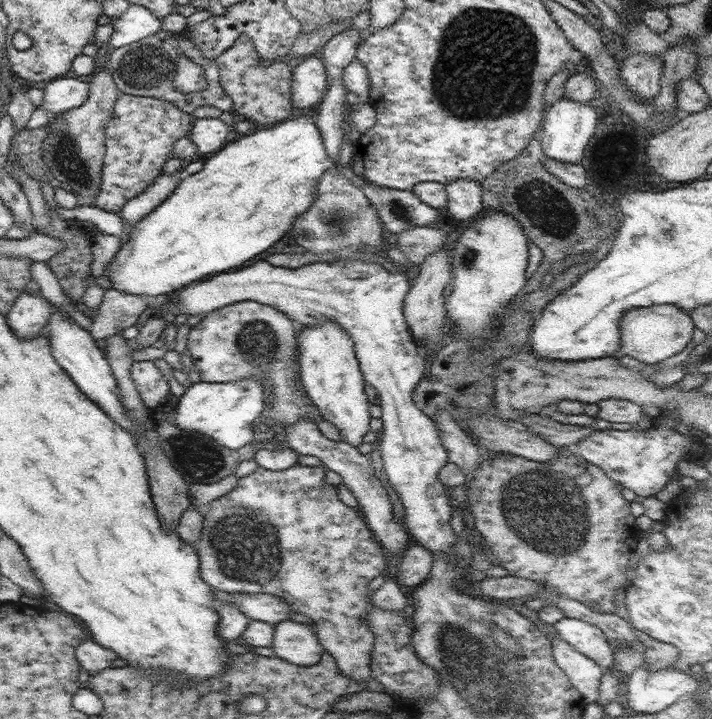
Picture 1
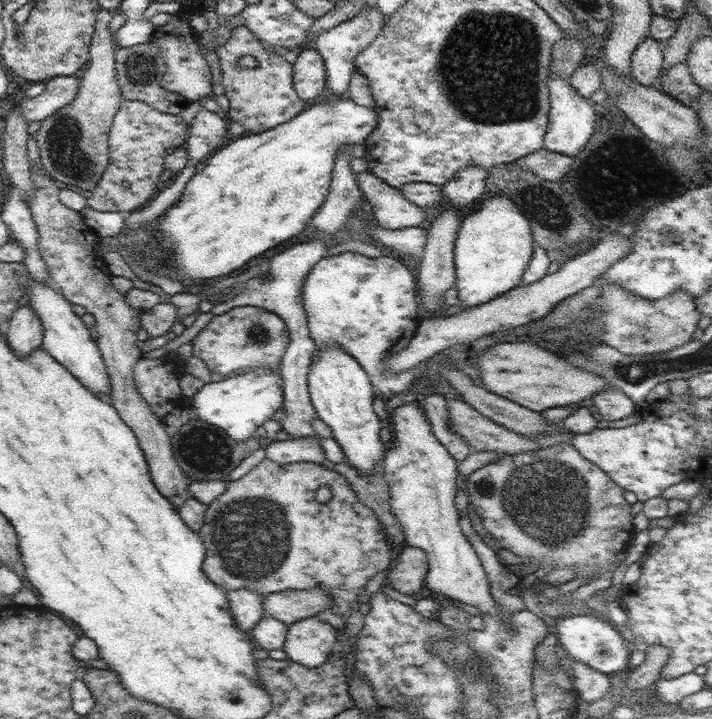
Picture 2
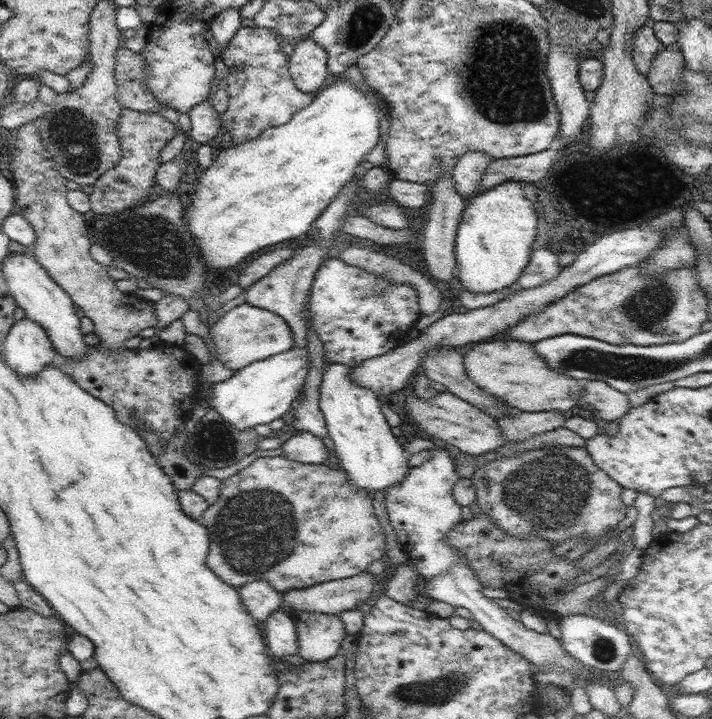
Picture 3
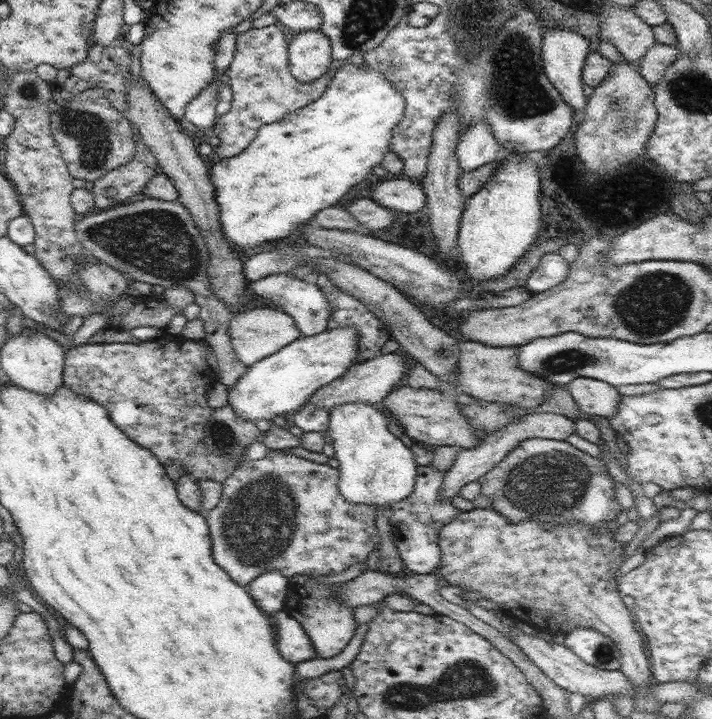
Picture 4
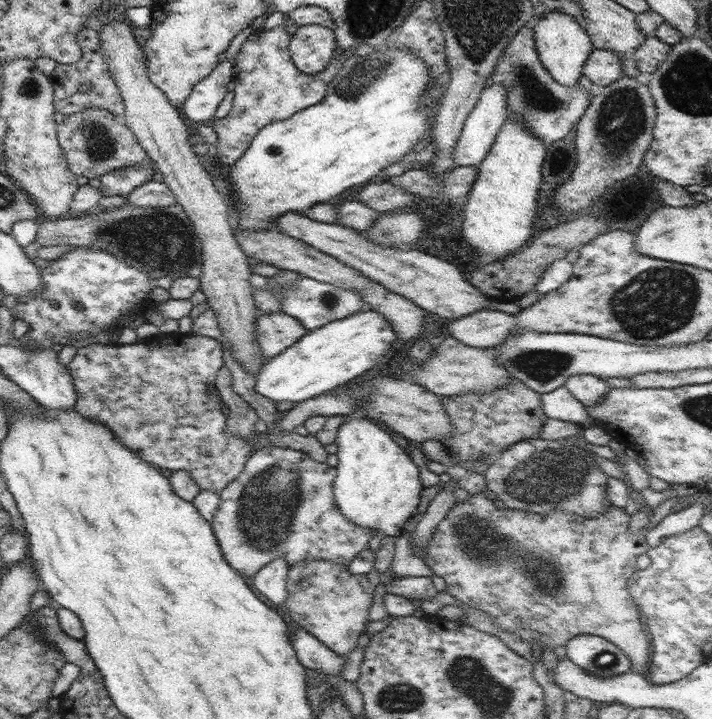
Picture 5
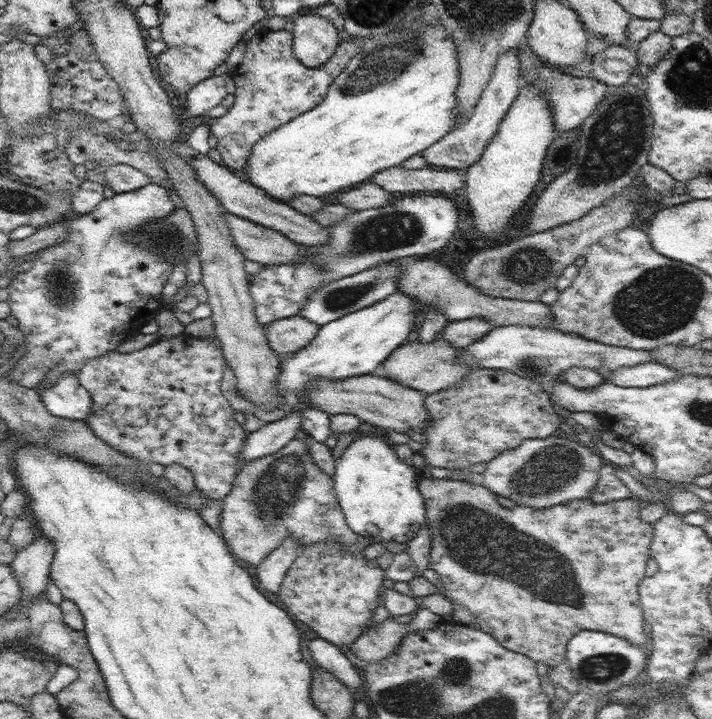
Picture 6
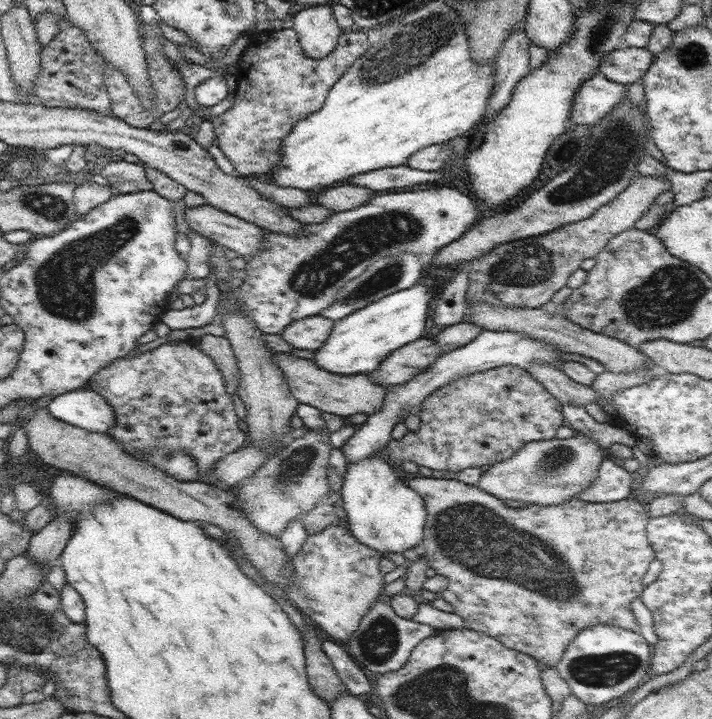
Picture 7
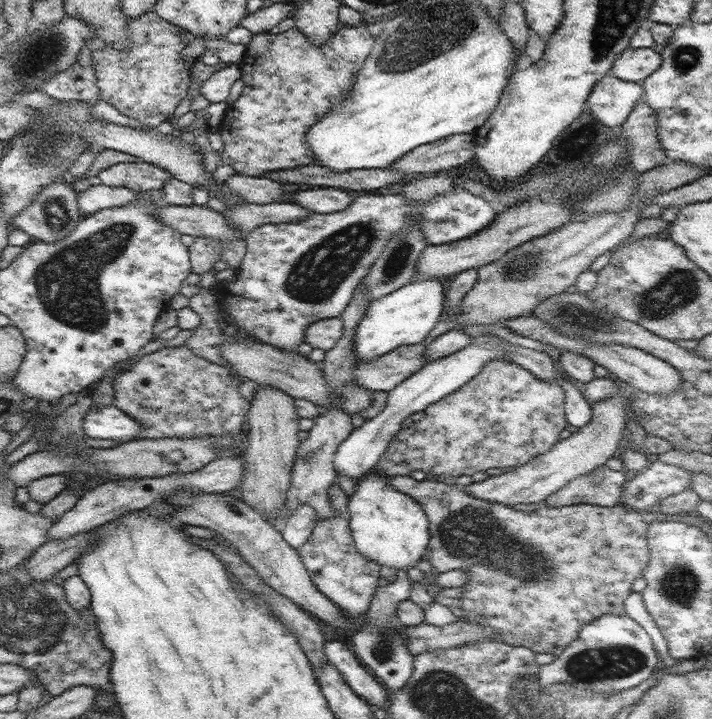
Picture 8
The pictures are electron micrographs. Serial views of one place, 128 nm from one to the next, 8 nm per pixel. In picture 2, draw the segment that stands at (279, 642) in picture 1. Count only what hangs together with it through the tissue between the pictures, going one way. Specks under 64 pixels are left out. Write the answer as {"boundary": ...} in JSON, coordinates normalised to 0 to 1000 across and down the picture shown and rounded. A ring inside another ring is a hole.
{"boundary":[[[445,857],[430,858],[403,869],[403,885],[397,897],[407,918],[435,929],[458,921],[472,903],[473,880],[461,865]]]}

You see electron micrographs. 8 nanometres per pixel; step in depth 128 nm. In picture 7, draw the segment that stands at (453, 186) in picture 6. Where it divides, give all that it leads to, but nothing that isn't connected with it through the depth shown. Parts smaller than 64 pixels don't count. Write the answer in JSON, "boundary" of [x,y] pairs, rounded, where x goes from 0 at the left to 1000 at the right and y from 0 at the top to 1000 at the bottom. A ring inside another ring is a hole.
{"boundary":[[[572,229],[559,232],[544,232],[532,236],[518,238],[514,242],[503,242],[486,253],[496,257],[511,259],[524,266],[551,264],[551,261],[567,261],[569,259],[584,259],[584,256],[607,256],[607,253],[621,253],[622,241],[598,239],[583,236]]]}

